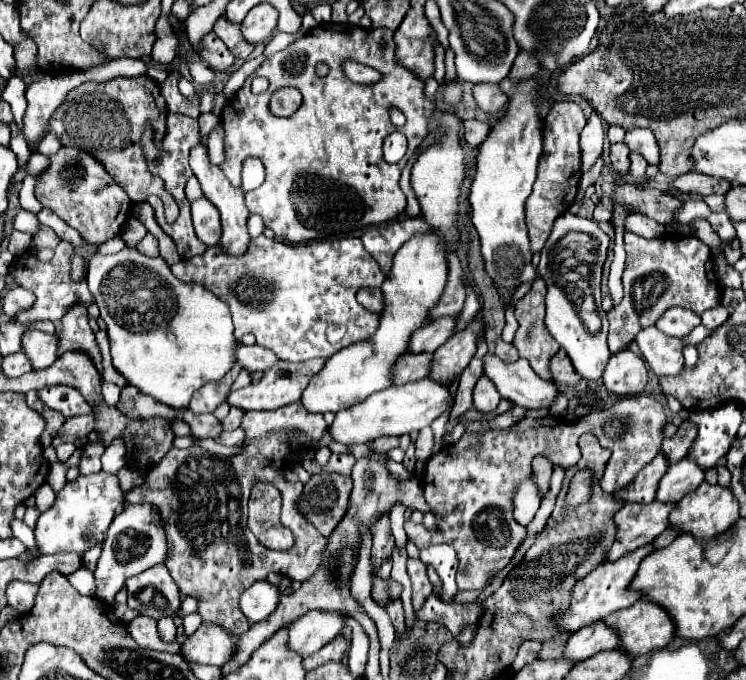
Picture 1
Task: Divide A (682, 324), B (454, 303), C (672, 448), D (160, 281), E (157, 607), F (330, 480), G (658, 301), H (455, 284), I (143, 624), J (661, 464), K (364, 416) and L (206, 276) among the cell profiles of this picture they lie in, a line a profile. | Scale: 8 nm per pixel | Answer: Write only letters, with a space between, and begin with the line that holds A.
A
B H
C
D
E
F
G
I
J
K
L

